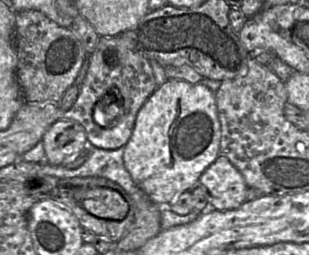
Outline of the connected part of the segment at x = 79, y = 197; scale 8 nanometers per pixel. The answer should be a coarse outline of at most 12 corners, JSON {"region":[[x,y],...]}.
{"region":[[73,189],[91,215],[122,220],[128,205],[116,190]]}

